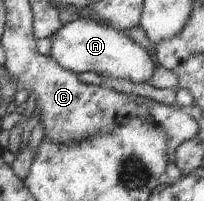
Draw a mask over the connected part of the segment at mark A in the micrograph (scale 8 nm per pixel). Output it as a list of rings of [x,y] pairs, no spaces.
[[[78,18],[62,25],[51,40],[51,57],[66,70],[73,73],[95,72],[96,74],[123,78],[130,82],[150,82],[157,63],[152,53],[142,48],[126,33],[117,31],[94,19]]]

